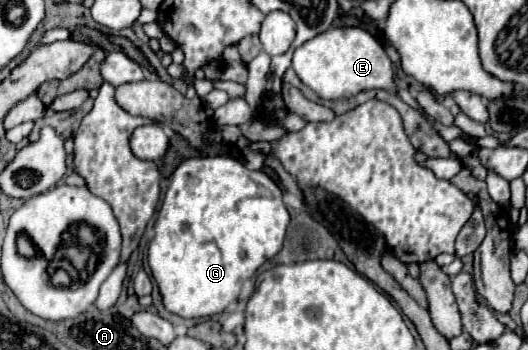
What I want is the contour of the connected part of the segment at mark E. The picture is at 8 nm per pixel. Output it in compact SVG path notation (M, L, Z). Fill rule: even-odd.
M331 28L323 34L317 34L313 40L295 48L291 68L299 80L323 100L339 100L345 96L355 96L363 90L381 88L399 94L405 103L427 116L416 100L418 91L403 87L383 44L362 28Z

